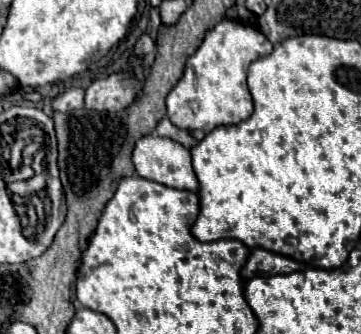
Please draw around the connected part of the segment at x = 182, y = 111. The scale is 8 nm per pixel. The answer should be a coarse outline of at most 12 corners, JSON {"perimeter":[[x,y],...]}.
{"perimeter":[[227,20],[205,32],[167,96],[181,130],[253,114],[247,68],[273,44]]}

